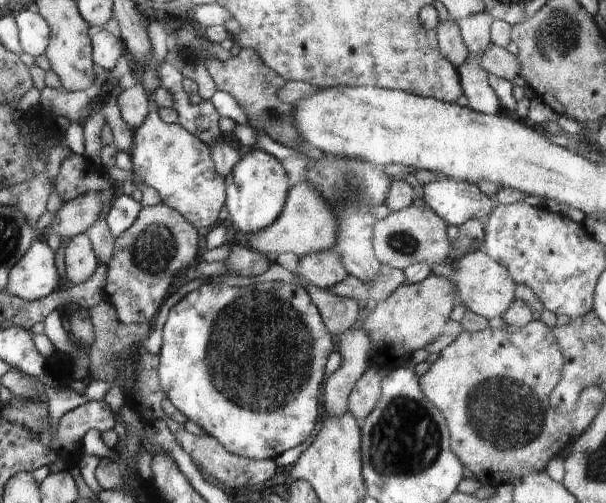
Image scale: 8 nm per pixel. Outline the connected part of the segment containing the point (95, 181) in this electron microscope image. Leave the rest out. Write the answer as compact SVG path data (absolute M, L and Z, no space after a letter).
M79 154L65 158L60 166L60 171L56 176L56 191L63 202L75 199L87 192L97 192L102 195L102 213L99 219L105 217L113 201L113 180L107 175L93 173L93 167L89 167L89 162Z

